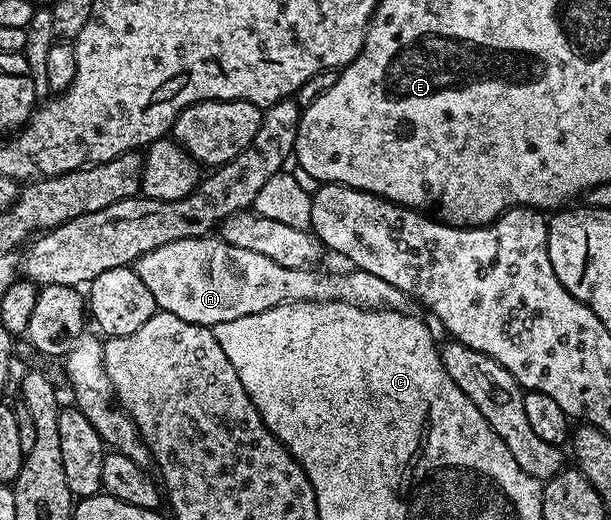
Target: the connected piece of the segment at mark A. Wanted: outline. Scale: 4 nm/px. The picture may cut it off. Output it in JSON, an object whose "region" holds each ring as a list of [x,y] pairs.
{"region":[[[216,234],[166,242],[166,246],[158,246],[145,256],[137,257],[134,270],[138,278],[146,282],[146,290],[154,294],[159,311],[178,314],[182,322],[194,322],[204,328],[234,322],[234,318],[246,318],[250,314],[262,314],[262,310],[296,301],[346,302],[359,308],[391,308],[394,312],[403,312],[410,304],[408,296],[398,290],[398,286],[390,286],[390,282],[369,272],[328,273],[315,272],[317,269],[312,266],[278,266],[271,258],[227,244]]]}

